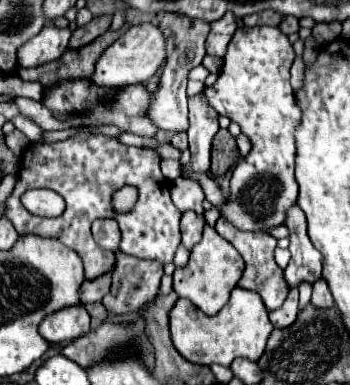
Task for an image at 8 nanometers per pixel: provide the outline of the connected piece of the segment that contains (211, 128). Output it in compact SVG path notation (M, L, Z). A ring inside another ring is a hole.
M204 92L188 98L190 108L190 128L188 128L188 142L192 152L192 162L186 170L192 172L208 172L210 168L210 144L218 130L218 116L216 110L208 106Z

